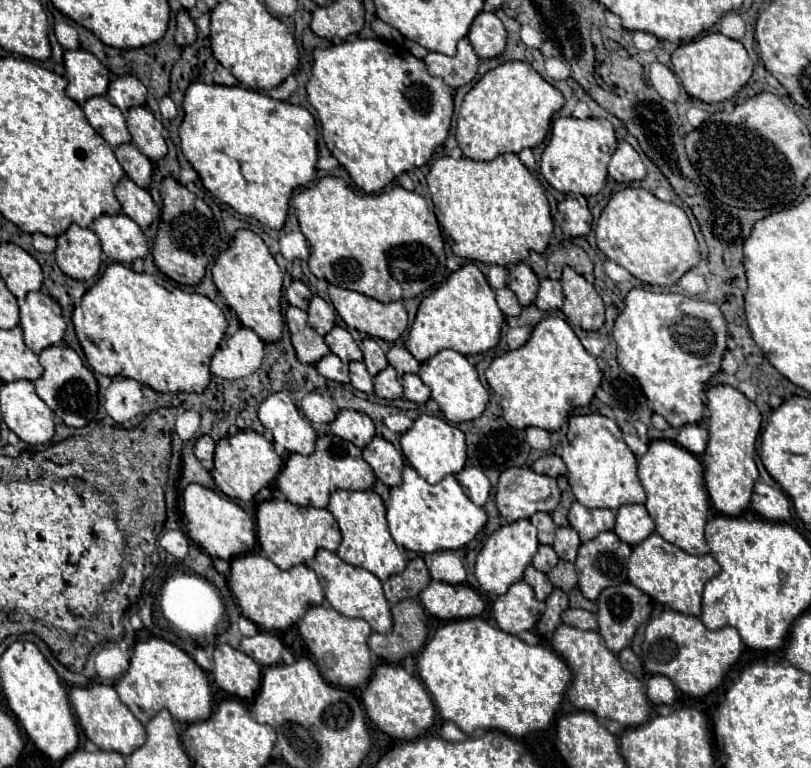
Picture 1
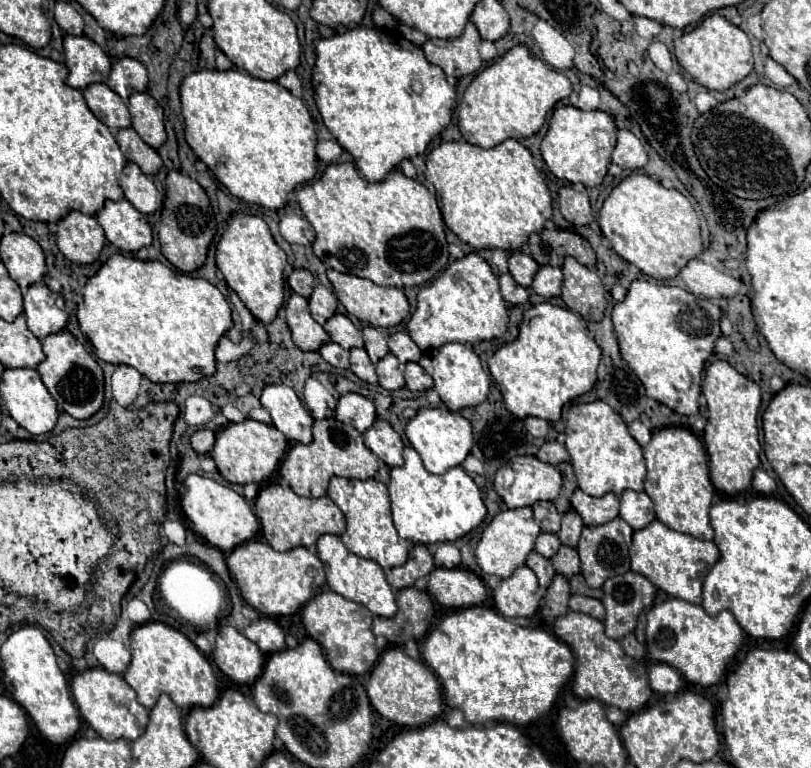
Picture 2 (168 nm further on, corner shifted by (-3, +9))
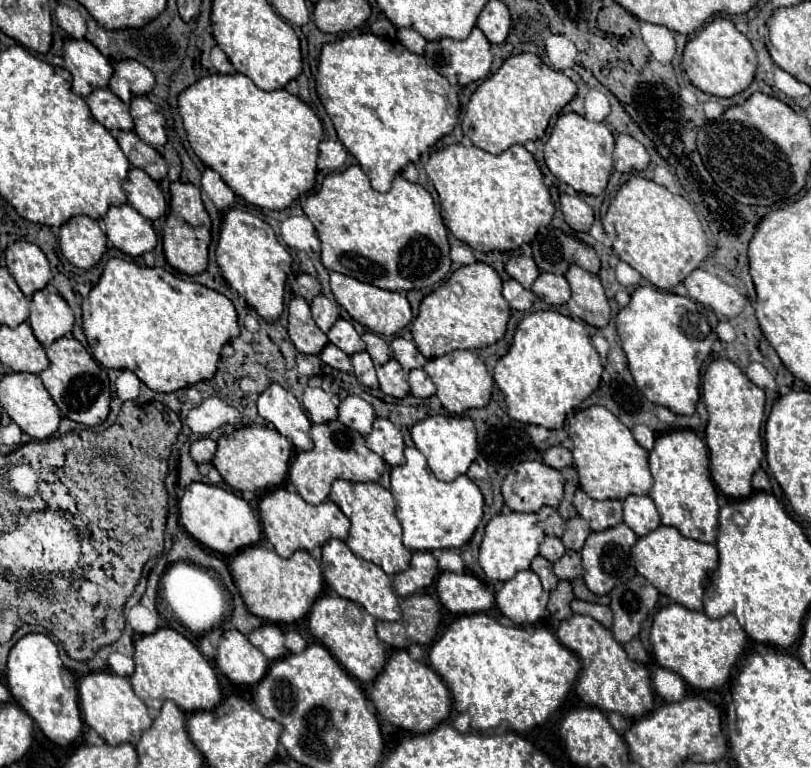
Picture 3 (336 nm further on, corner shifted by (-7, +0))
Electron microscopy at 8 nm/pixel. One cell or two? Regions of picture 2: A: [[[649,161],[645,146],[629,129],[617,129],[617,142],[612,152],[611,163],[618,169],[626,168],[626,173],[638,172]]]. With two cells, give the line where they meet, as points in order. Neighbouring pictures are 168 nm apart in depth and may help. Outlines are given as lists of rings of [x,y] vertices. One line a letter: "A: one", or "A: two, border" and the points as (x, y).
A: one

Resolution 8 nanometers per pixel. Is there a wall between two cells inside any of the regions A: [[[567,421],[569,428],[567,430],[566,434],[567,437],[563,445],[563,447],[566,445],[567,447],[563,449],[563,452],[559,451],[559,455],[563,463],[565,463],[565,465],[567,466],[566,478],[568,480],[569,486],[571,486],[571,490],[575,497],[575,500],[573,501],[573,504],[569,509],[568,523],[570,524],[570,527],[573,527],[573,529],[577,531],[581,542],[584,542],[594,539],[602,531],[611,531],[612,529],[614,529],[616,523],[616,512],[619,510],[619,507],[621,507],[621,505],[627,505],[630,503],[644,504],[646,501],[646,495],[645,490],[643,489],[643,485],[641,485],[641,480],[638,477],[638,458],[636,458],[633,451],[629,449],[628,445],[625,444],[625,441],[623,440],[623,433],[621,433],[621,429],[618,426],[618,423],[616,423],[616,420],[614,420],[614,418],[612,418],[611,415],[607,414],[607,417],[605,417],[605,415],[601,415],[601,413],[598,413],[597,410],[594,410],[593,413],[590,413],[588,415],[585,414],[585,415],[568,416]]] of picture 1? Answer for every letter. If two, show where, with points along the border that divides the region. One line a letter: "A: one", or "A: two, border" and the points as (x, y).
A: two, border (575, 500), (590, 508), (605, 507), (615, 512)

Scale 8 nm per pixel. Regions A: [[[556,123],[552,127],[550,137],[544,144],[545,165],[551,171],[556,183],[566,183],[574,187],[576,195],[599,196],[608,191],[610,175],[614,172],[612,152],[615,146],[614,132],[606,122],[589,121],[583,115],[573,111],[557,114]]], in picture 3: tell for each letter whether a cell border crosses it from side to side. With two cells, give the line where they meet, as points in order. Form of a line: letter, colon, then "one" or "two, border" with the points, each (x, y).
A: one

